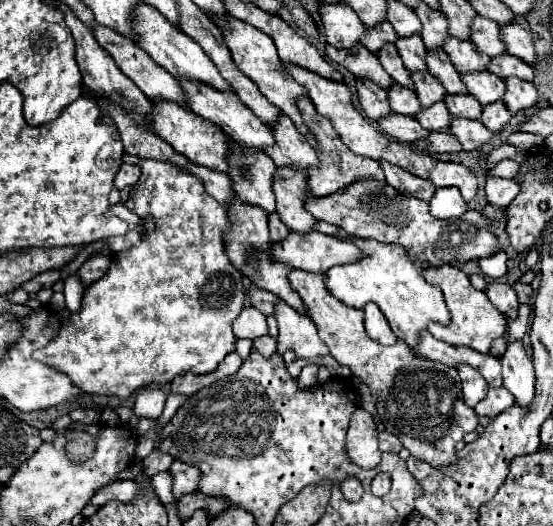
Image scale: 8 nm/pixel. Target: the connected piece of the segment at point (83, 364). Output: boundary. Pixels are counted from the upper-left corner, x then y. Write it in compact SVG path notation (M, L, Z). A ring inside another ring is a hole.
M127 153L123 157L125 163L141 167L141 177L125 205L139 217L153 217L155 231L147 233L139 245L113 255L109 271L85 289L81 311L71 315L59 335L47 347L37 349L33 357L67 373L85 393L129 399L143 385L169 383L185 371L195 375L215 371L235 351L237 337L231 323L245 307L247 289L245 275L233 267L225 251L225 235L231 229L227 209L205 191L201 179L171 161L131 157Z

